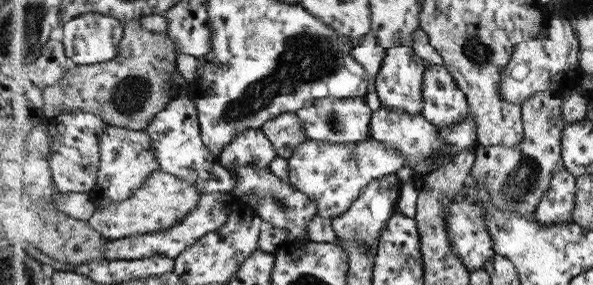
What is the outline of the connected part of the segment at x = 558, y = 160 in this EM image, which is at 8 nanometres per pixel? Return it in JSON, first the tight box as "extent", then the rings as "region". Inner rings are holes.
{"extent":[471,92,564,215],"region":[[[541,92],[521,106],[524,118],[524,140],[513,147],[478,145],[471,166],[471,177],[482,178],[490,198],[501,211],[514,211],[521,215],[535,212],[542,196],[550,189],[554,175],[564,169],[561,138],[564,119],[561,115],[562,93]]]}

